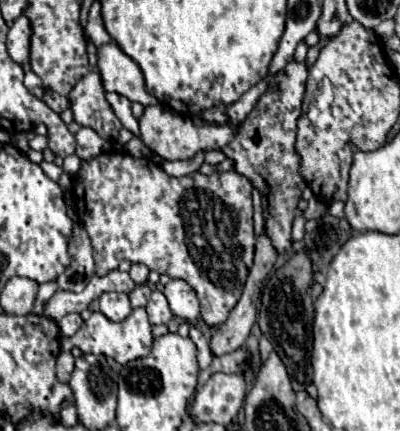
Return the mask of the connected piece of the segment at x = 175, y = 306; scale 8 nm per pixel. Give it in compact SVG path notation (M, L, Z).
M171 280L163 294L169 300L171 312L187 322L195 322L199 318L199 300L195 290L185 280Z

